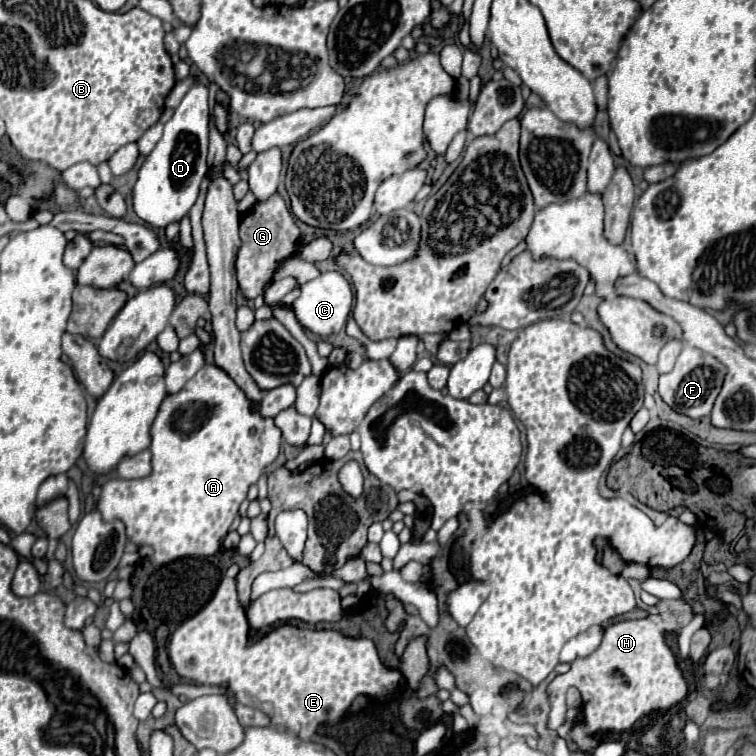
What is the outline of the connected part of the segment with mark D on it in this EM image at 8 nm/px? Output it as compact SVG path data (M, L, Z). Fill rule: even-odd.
M194 85L182 103L176 107L172 119L164 125L164 135L154 151L144 159L138 181L134 185L134 211L152 227L166 227L172 221L180 221L188 215L194 199L198 197L200 183L206 175L206 151L208 151L208 87Z

